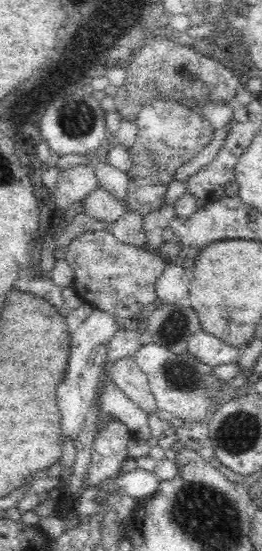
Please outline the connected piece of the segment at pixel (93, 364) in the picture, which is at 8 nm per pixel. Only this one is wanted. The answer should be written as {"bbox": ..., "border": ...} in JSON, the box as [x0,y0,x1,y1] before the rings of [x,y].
{"bbox":[57,307,120,443],"border":[[[92,307],[92,313],[75,331],[70,332],[70,356],[67,362],[67,372],[63,382],[57,388],[57,404],[61,410],[61,430],[65,440],[70,438],[76,443],[79,433],[83,430],[87,412],[95,398],[100,370],[106,359],[111,338],[120,329],[117,327],[117,318],[113,313],[101,311],[99,307]]]}

